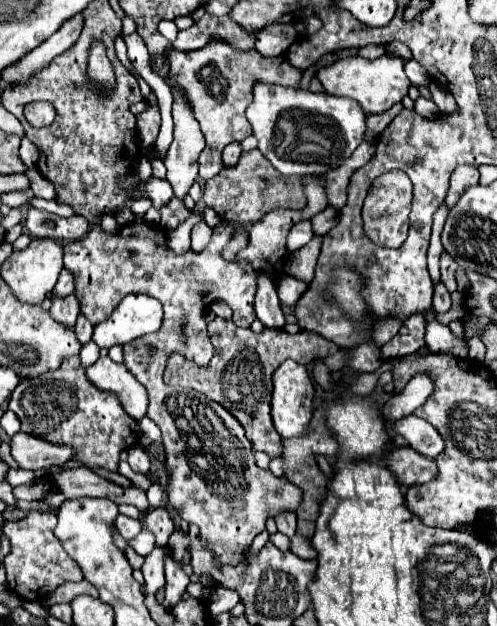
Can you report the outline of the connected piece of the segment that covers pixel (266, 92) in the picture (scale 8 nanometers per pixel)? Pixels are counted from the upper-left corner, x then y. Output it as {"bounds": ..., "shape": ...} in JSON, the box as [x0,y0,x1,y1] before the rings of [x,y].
{"bounds":[246,83,366,175],"shape":[[[268,83],[254,85],[254,99],[246,109],[246,117],[258,149],[282,175],[328,173],[356,151],[366,133],[366,115],[354,99]]]}

